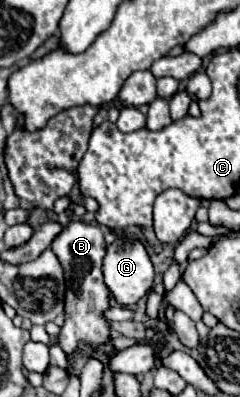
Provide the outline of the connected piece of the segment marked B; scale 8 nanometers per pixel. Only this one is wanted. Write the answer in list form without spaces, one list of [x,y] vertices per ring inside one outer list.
[[[69,222],[63,232],[53,240],[51,250],[61,260],[65,272],[65,324],[59,332],[59,344],[67,356],[79,350],[79,344],[87,344],[93,352],[97,352],[109,340],[109,320],[105,318],[105,310],[109,308],[111,292],[103,282],[103,258],[105,258],[105,240],[103,232],[97,224],[87,222]]]

